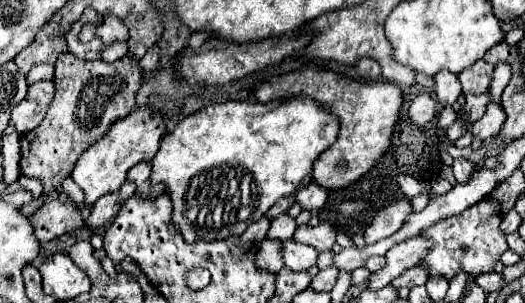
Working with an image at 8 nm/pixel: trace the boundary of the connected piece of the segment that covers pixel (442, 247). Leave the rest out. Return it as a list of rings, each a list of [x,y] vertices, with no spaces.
[[[485,196],[481,202],[473,204],[457,216],[441,218],[437,224],[429,226],[427,230],[421,230],[419,234],[421,238],[427,238],[431,242],[431,250],[419,262],[419,266],[425,266],[429,270],[429,278],[453,280],[457,274],[465,272],[467,280],[473,282],[479,274],[491,272],[499,262],[501,254],[509,250],[499,224],[499,202],[493,196]]]

